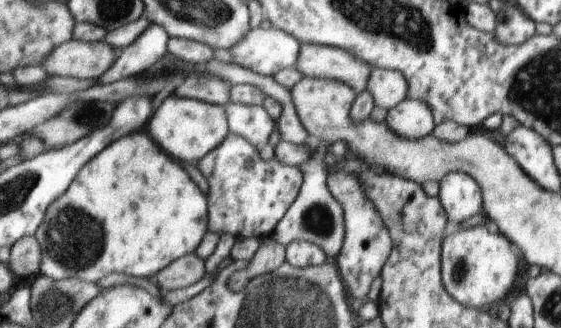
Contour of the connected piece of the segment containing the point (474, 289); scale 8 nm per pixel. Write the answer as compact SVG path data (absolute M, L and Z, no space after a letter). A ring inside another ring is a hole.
M475 225L445 236L440 246L440 278L448 294L463 306L481 308L501 300L513 286L517 256L501 234L491 234L485 225Z

